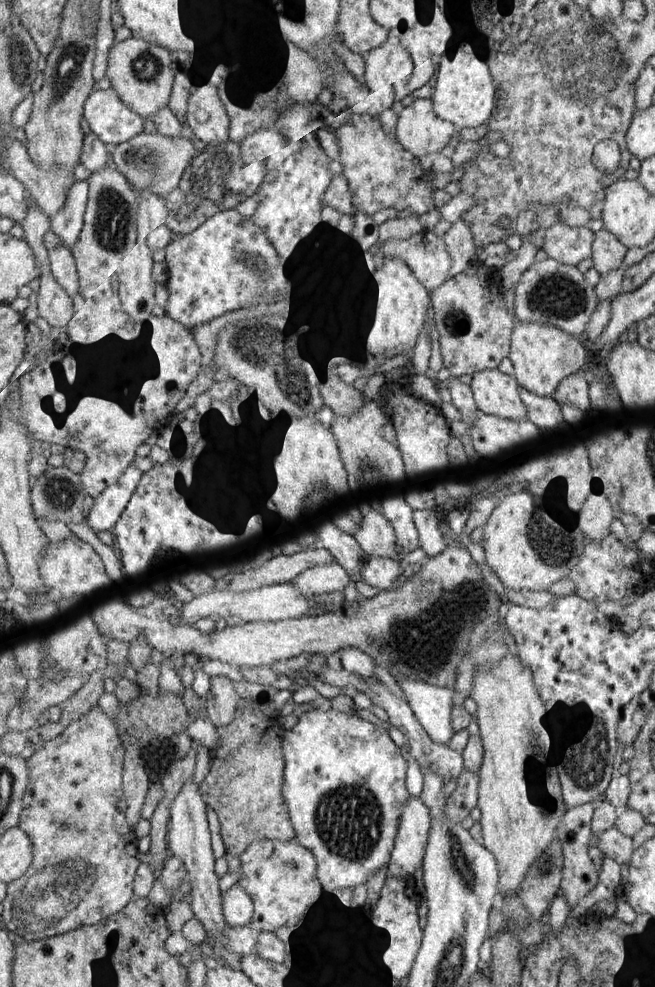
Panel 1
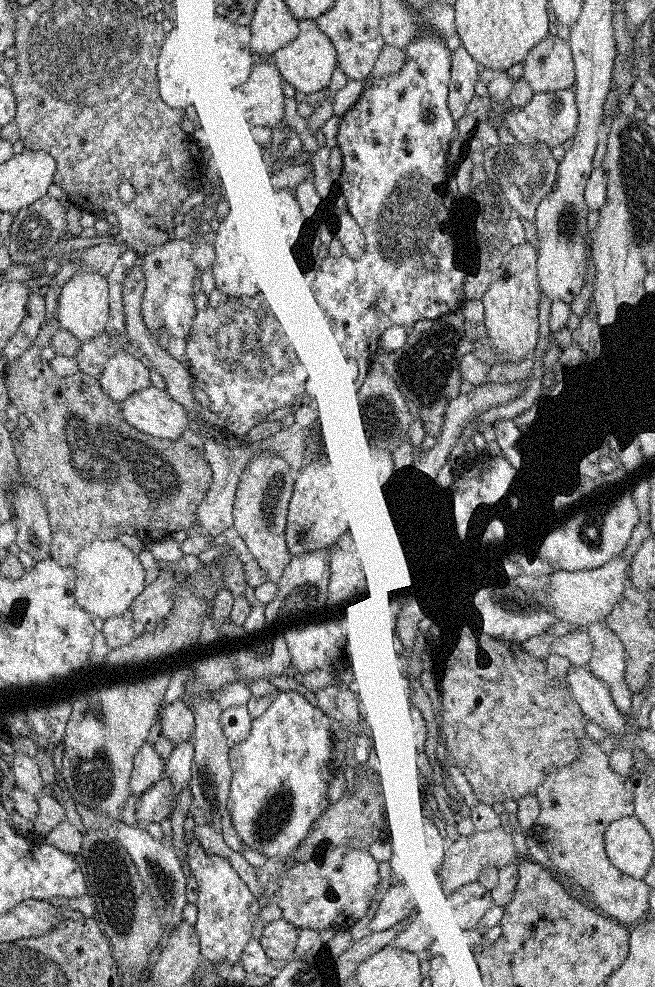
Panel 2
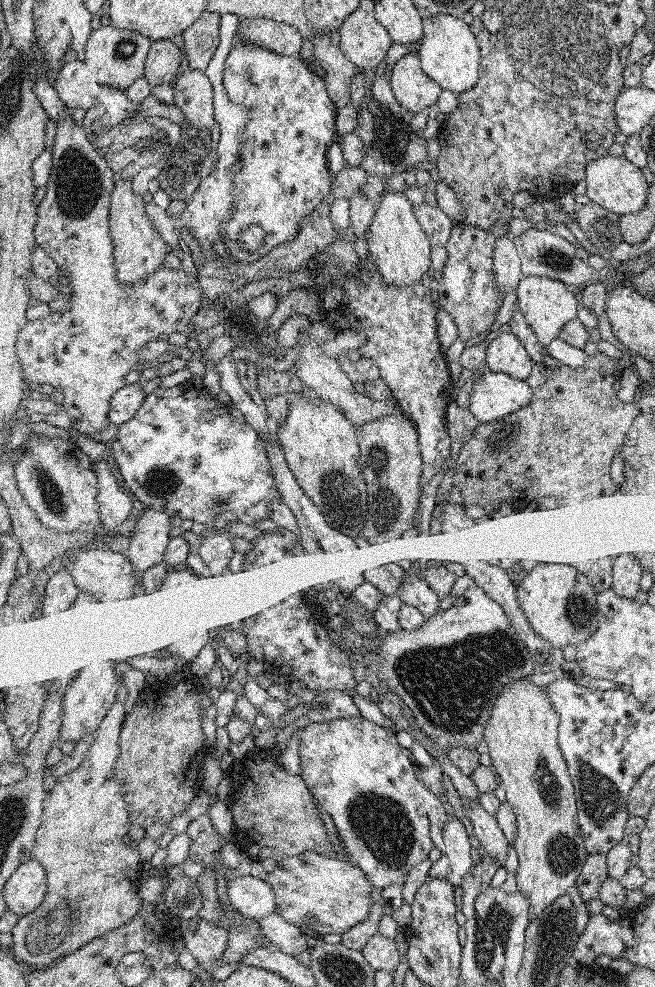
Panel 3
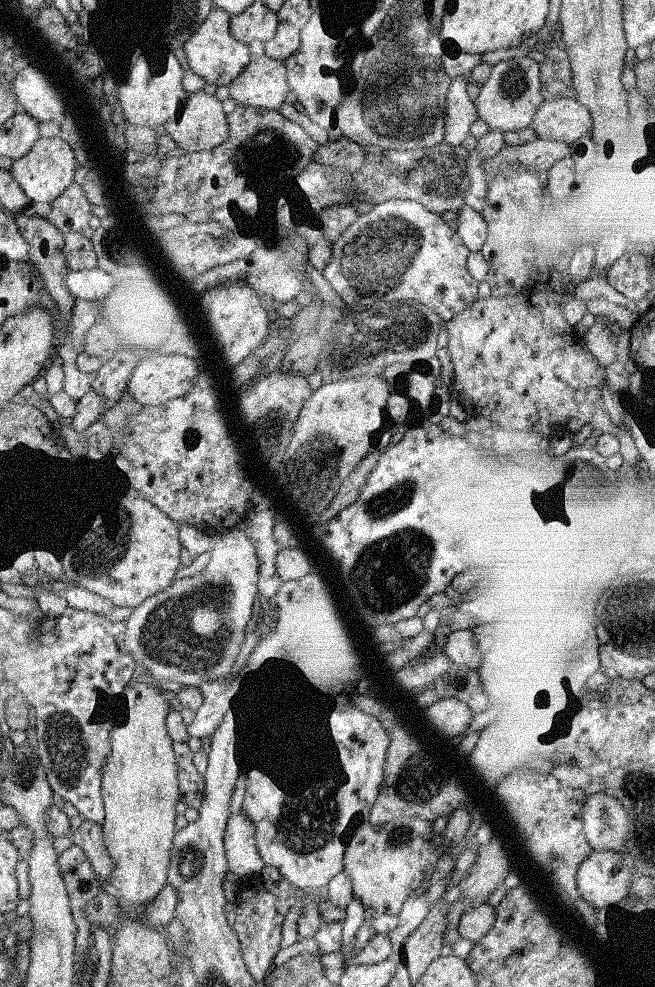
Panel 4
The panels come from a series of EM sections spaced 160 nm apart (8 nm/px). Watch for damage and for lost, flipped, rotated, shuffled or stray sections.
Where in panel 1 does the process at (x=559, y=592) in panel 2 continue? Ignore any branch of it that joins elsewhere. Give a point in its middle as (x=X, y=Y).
(x=424, y=640)

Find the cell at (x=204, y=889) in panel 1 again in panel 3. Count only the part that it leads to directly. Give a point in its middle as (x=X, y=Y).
(x=205, y=846)

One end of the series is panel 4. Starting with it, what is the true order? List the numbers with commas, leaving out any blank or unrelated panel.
4, 1, 3, 2

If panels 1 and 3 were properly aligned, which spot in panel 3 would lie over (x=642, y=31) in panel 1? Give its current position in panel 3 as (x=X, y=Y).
(x=622, y=17)

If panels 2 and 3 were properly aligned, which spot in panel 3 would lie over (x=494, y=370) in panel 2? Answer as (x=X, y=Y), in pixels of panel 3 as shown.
(x=162, y=319)

